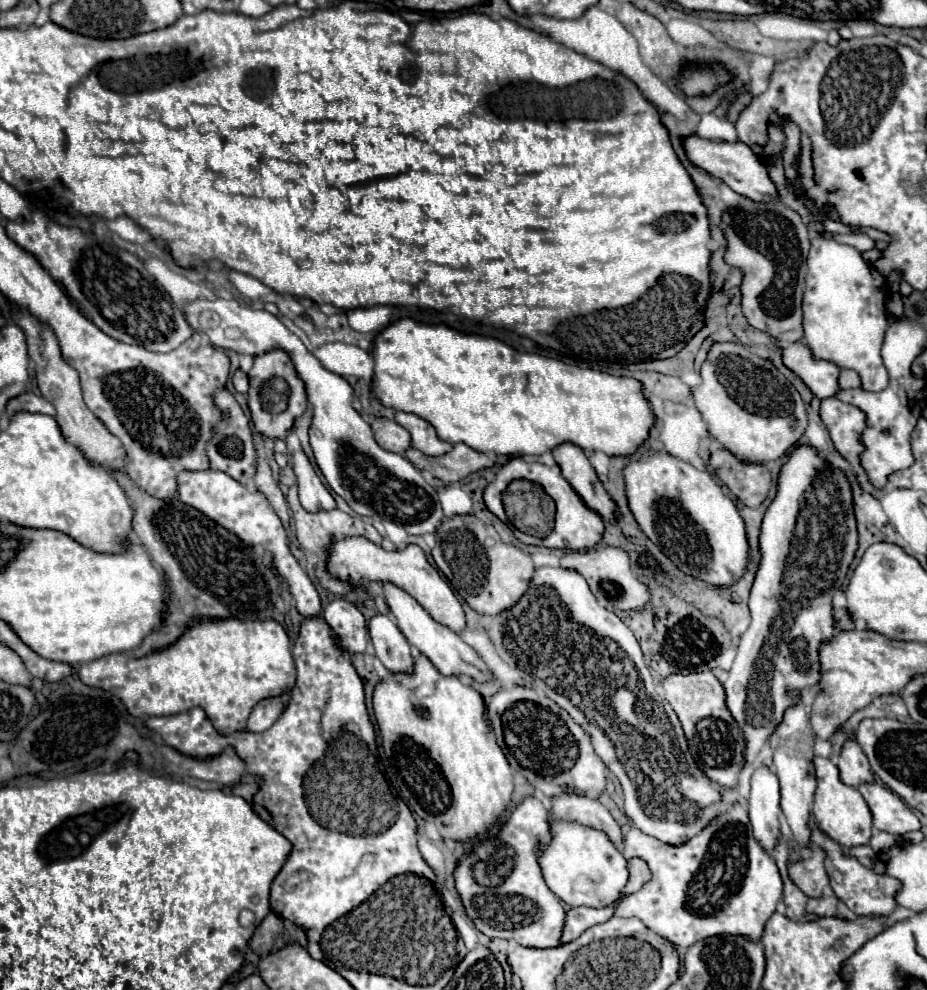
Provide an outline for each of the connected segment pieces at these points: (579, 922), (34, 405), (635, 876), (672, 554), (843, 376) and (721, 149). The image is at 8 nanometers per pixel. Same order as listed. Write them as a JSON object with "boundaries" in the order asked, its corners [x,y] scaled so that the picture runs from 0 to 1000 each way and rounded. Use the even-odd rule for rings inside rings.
{"boundaries":[[[[665,911],[654,915],[654,917],[630,917],[630,915],[628,917],[617,917],[611,923],[606,954],[621,949],[636,935],[643,935],[643,933],[649,933],[649,931],[658,929],[662,925],[662,919],[665,919]]],[[[24,396],[15,402],[11,402],[9,406],[9,420],[13,420],[13,416],[19,416],[19,414],[30,414],[30,416],[43,416],[43,418],[52,418],[52,420],[60,420],[60,414],[58,410],[41,400],[41,398],[35,398],[35,396]]],[[[680,867],[677,869],[677,879],[680,879],[680,887],[677,887],[677,893],[671,899],[669,907],[675,907],[675,905],[688,901],[701,889],[701,877],[693,867]]],[[[716,457],[701,459],[684,465],[673,473],[675,503],[690,535],[740,580],[751,582],[764,590],[785,592],[792,590],[807,572],[807,545],[803,525],[796,519],[794,509],[779,497],[779,491],[768,483],[766,477],[753,475],[746,469]]],[[[908,372],[908,376],[906,376],[906,390],[908,392],[928,392],[928,388],[930,388],[930,384],[928,384],[926,376]]],[[[744,137],[738,141],[738,149],[740,149],[740,156],[746,166],[751,166],[753,170],[777,180],[792,194],[796,194],[813,204],[841,204],[839,190],[837,190],[835,182],[831,180],[826,166],[803,143],[766,143],[755,137]]]]}

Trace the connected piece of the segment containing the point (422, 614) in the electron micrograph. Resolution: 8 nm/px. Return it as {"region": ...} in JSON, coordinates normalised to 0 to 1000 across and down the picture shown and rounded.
{"region":[[[421,588],[412,590],[412,598],[414,598],[416,610],[419,610],[423,622],[429,628],[431,638],[438,642],[438,646],[442,648],[442,653],[449,655],[449,657],[453,657],[457,663],[462,663],[462,667],[466,667],[466,671],[479,683],[503,681],[503,683],[507,683],[507,685],[511,685],[516,689],[522,689],[522,687],[529,685],[529,679],[526,679],[522,667],[513,661],[513,657],[507,655],[492,638],[488,638],[485,634],[481,634],[475,628],[470,628],[440,598],[436,598],[434,594],[429,594],[429,592],[421,590]]]}

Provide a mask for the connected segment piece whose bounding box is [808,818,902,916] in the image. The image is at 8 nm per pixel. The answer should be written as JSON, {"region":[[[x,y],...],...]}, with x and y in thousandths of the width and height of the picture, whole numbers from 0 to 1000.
{"region":[[[874,826],[872,834],[874,834],[874,851],[880,853],[880,855],[885,855],[885,857],[889,859],[889,863],[891,863],[891,867],[889,867],[889,877],[891,877],[891,881],[893,881],[893,885],[895,885],[895,895],[898,895],[900,903],[902,903],[917,919],[921,919],[921,921],[928,923],[928,925],[960,925],[960,923],[969,917],[969,913],[967,913],[964,907],[967,907],[969,899],[973,897],[971,889],[962,887],[962,885],[958,885],[958,883],[945,883],[941,877],[930,875],[921,865],[915,865],[915,859],[913,859],[908,853],[904,853],[902,848],[898,848],[895,844],[891,844],[891,842],[880,834],[878,826]]]}

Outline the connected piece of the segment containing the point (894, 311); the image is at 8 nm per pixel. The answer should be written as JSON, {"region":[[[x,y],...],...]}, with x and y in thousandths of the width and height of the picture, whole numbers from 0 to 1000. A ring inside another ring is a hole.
{"region":[[[964,297],[964,299],[958,303],[956,311],[958,311],[958,315],[960,315],[964,321],[971,321],[971,319],[975,317],[975,309],[973,309],[973,301],[971,301],[971,297]]]}

